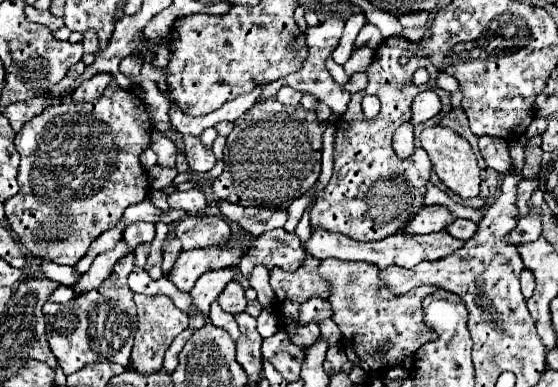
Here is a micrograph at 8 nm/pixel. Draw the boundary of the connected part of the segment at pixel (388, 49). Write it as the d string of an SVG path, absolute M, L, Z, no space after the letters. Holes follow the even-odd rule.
M393 36L380 43L380 47L376 49L374 61L366 69L368 87L364 91L358 91L352 95L346 113L340 115L340 119L336 121L334 173L332 173L330 183L316 195L316 203L310 209L312 227L322 227L326 231L338 231L356 241L376 241L376 239L384 239L388 235L404 229L404 225L408 225L408 221L412 221L412 217L424 207L426 183L430 181L430 171L432 171L430 157L418 145L418 139L416 139L414 153L408 159L400 159L392 147L392 135L398 125L412 119L410 103L420 91L432 89L438 93L438 97L442 99L442 111L438 113L440 117L448 115L452 105L450 105L450 93L436 86L435 79L440 71L434 67L429 58L424 55L414 55L414 57L406 59L404 65L400 65L400 57L406 49L410 49L410 45L412 45L412 41L402 36ZM420 67L426 67L430 74L431 81L428 81L426 85L412 83L412 73ZM364 95L380 97L382 109L380 109L378 117L374 117L374 119L364 117L362 107L360 107L360 101ZM388 173L404 173L404 177L408 177L408 185L412 185L412 205L404 205L404 209L400 209L400 217L392 217L392 221L388 221L388 225L380 225L380 221L372 221L372 217L368 217L368 205L364 205L364 193L368 193L368 185L372 185L372 181L376 181L376 177L388 177Z

